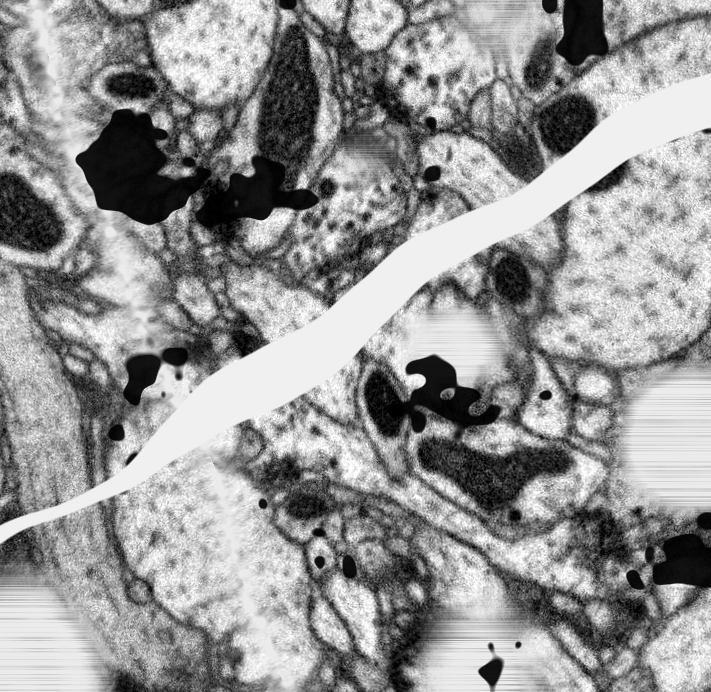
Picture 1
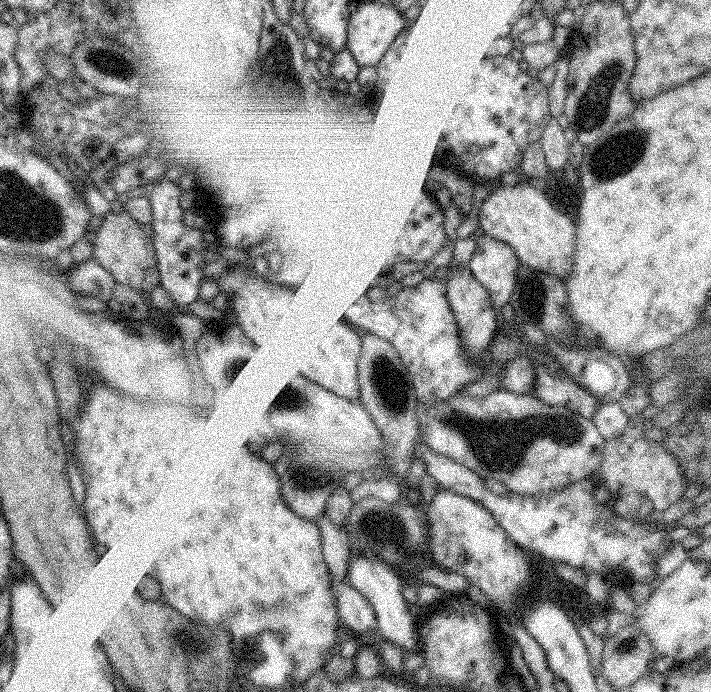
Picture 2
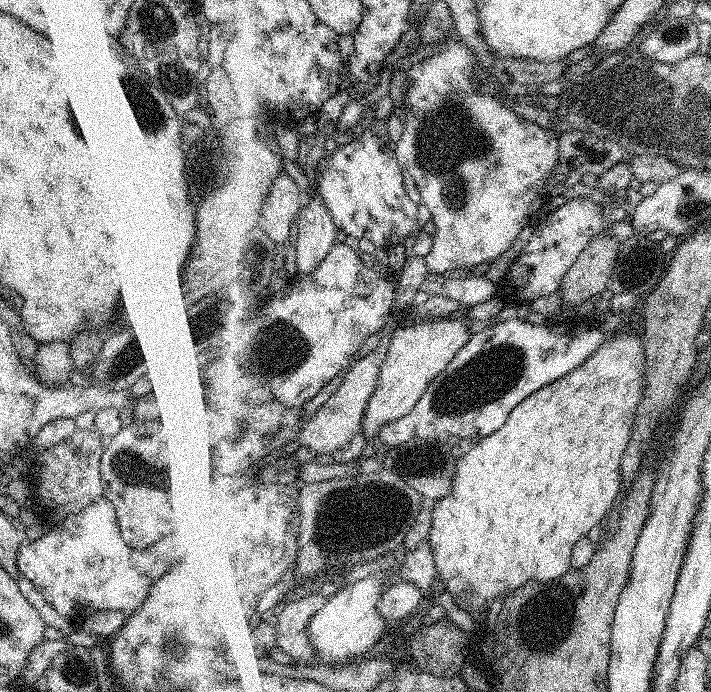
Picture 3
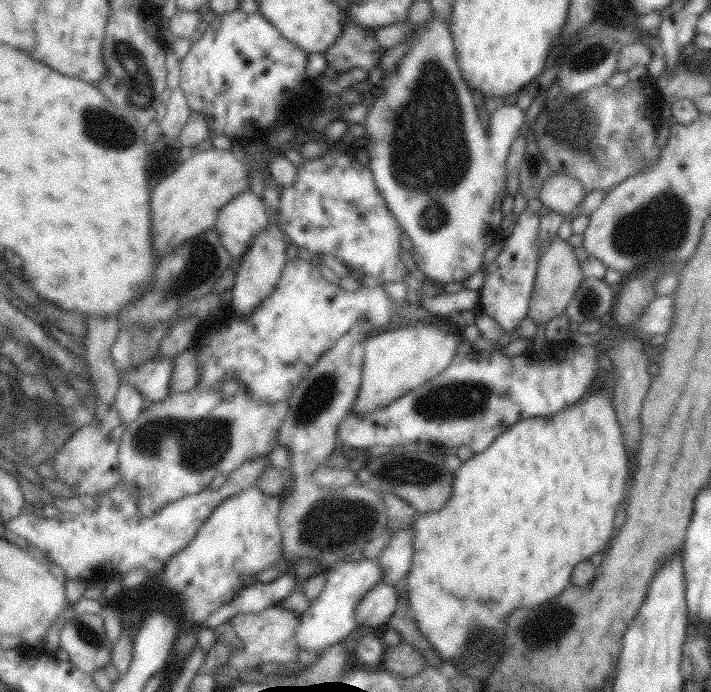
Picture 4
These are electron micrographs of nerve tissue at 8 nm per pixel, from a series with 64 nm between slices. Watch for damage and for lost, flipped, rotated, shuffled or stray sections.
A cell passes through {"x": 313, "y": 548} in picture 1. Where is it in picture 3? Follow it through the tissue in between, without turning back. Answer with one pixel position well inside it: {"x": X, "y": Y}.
{"x": 419, "y": 571}

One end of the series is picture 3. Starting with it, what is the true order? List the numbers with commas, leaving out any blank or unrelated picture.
3, 4, 2, 1

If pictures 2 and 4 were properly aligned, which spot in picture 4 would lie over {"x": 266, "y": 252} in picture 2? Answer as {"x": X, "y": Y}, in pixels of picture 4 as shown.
{"x": 427, "y": 283}

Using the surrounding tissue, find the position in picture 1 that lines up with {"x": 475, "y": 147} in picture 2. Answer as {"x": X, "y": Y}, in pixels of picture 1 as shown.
{"x": 423, "y": 101}

